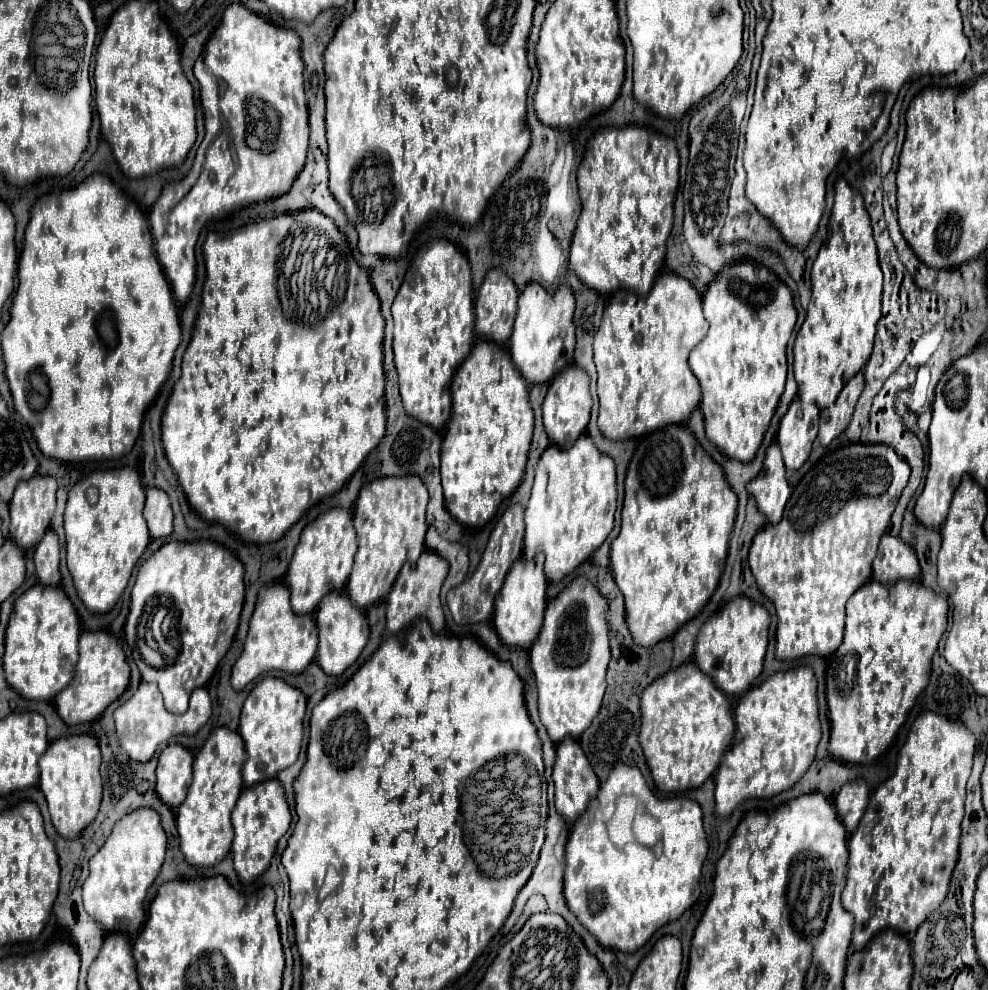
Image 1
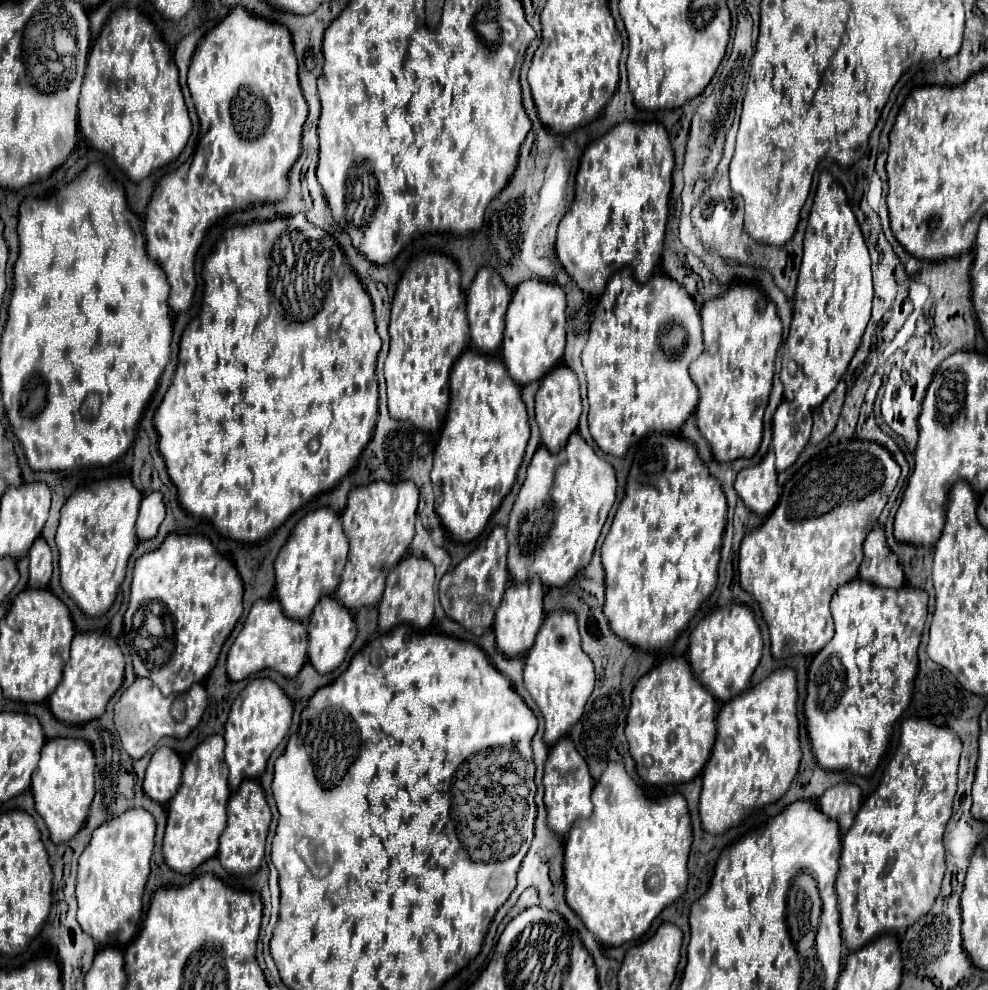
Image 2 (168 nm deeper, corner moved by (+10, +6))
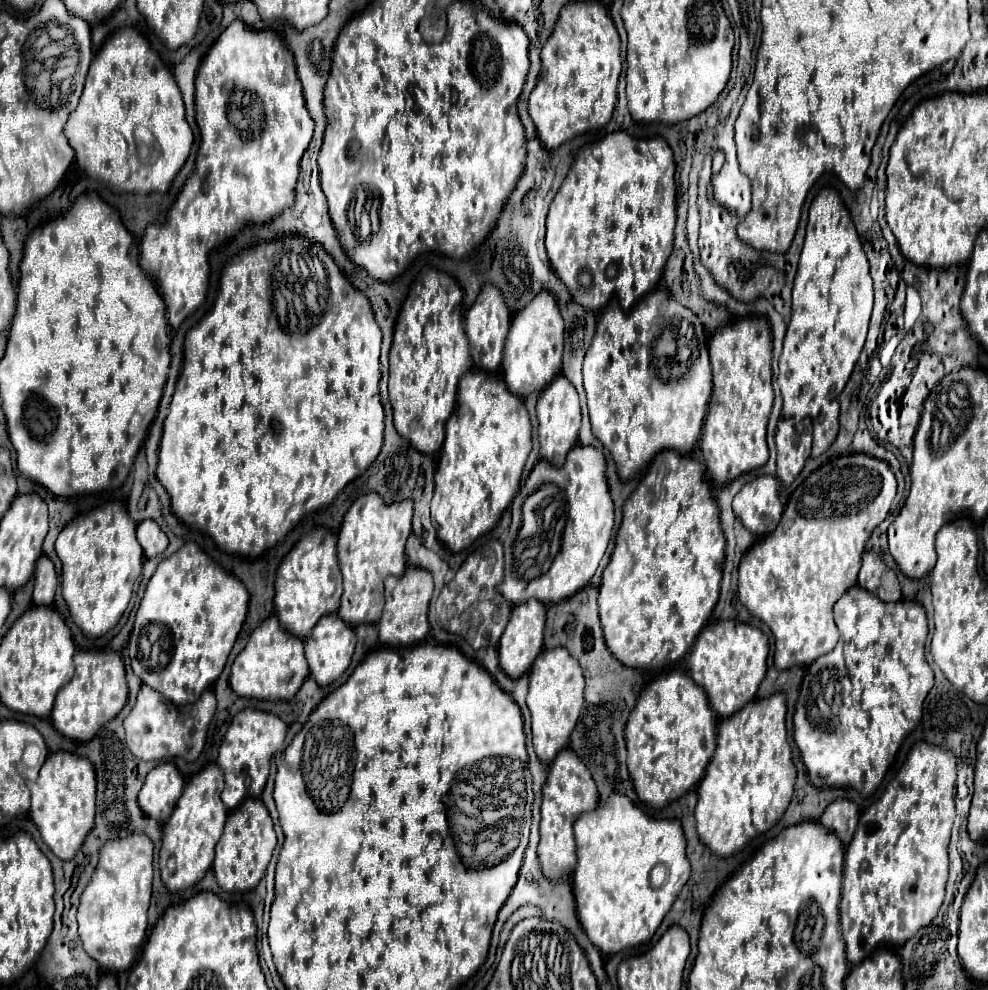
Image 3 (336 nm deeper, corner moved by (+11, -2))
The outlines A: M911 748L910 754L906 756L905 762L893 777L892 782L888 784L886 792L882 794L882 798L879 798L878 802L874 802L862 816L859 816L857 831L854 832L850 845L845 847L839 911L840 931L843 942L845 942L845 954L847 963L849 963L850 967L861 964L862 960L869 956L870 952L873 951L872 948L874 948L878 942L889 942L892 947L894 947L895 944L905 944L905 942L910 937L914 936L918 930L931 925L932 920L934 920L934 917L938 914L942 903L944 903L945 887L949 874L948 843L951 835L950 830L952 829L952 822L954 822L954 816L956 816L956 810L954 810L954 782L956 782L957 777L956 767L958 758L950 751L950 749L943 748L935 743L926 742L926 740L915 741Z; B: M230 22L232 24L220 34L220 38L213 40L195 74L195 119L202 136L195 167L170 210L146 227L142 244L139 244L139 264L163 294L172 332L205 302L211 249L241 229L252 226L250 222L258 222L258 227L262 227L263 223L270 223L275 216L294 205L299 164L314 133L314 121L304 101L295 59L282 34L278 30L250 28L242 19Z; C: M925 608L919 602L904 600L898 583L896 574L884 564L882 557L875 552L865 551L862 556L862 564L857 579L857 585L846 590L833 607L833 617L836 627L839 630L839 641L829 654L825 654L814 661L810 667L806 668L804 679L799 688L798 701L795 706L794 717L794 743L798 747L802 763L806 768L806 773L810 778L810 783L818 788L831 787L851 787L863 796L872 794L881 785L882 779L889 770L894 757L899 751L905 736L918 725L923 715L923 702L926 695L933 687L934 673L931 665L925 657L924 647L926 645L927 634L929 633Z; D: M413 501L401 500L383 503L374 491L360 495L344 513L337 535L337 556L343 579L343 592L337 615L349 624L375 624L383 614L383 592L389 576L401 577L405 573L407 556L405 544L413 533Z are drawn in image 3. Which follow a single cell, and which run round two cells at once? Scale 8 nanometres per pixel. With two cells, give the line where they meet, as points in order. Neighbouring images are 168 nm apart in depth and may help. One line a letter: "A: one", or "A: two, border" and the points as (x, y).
A: one
B: one
C: two, border (857, 585), (872, 592), (882, 601), (890, 602), (902, 599)
D: one

